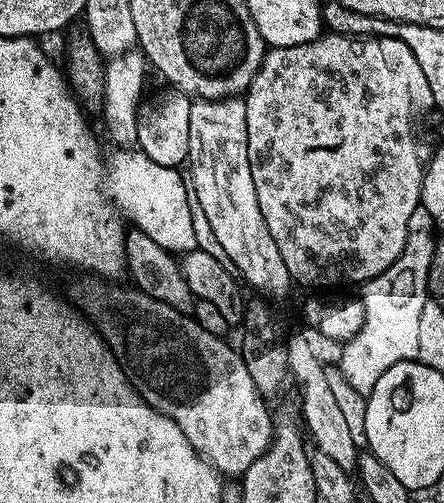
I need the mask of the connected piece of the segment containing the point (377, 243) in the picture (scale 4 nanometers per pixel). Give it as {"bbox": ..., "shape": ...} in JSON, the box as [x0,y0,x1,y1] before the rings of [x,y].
{"bbox":[245,33,424,287],"shape":[[[323,33],[311,43],[292,45],[291,47],[272,47],[267,50],[262,59],[256,77],[250,82],[250,88],[245,91],[246,116],[248,117],[248,165],[252,169],[252,185],[256,185],[256,201],[260,201],[260,213],[264,213],[264,225],[268,225],[268,233],[272,233],[272,241],[276,241],[276,249],[280,249],[280,257],[284,257],[284,265],[288,265],[288,273],[295,284],[303,283],[306,287],[334,287],[337,283],[355,283],[361,285],[368,280],[376,278],[384,269],[388,269],[400,257],[408,237],[408,221],[412,213],[420,205],[422,197],[422,176],[424,163],[420,158],[419,144],[414,144],[414,111],[410,108],[410,87],[402,80],[402,75],[386,60],[386,51],[383,44],[373,37],[355,37],[353,35],[336,35]]]}

